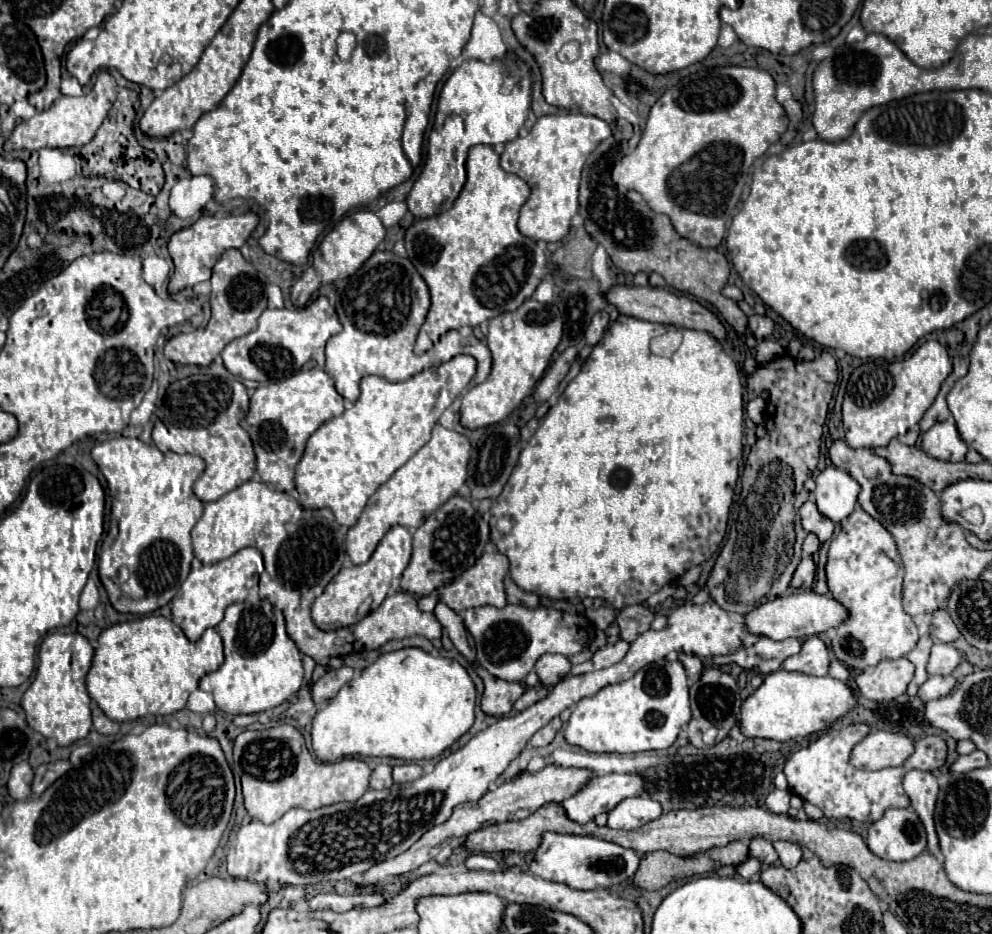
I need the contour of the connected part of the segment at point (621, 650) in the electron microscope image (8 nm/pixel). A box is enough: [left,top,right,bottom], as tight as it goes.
[572,639,630,675]

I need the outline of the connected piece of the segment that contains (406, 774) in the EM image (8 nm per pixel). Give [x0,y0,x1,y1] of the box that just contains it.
[392,763,422,783]

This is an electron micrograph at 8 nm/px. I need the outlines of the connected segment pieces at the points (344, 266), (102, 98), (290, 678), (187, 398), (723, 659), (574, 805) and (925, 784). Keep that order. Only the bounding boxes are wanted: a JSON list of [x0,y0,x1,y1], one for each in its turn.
[[290,211,386,307],[8,71,118,149],[200,601,304,715],[152,375,256,501],[713,637,802,673],[562,773,656,823],[904,771,940,853]]

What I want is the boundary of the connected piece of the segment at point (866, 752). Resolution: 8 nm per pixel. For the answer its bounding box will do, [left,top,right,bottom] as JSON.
[850,731,914,769]

